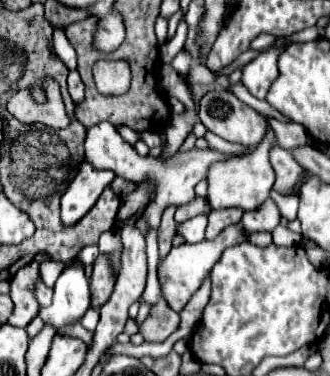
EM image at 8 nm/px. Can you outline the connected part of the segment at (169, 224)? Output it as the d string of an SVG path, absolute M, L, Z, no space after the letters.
M169 207L163 211L163 219L161 219L161 227L159 227L159 257L165 259L165 253L171 251L171 239L177 233L177 223L173 219L175 209Z

